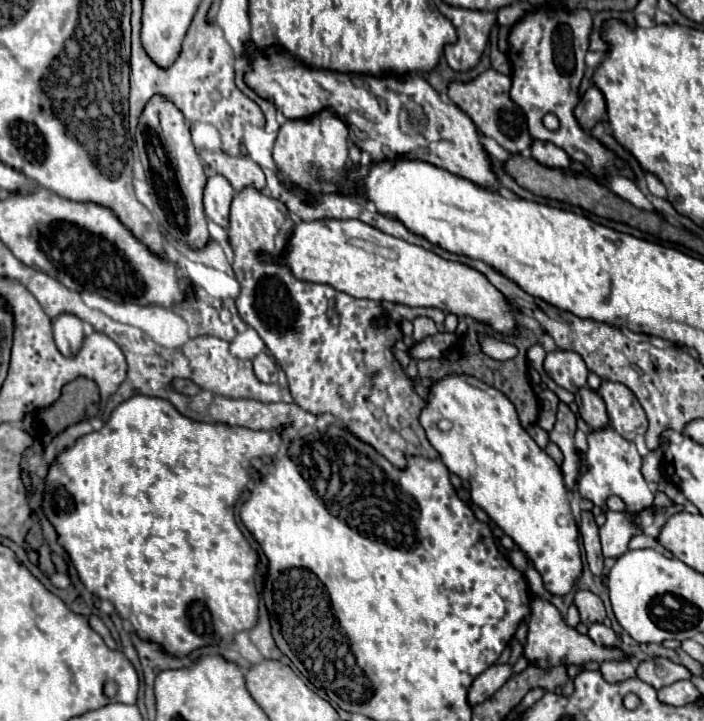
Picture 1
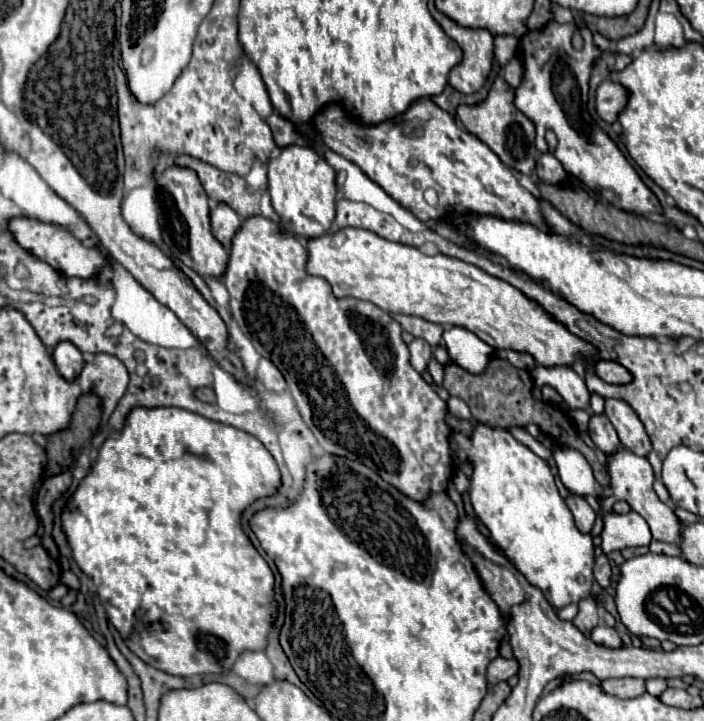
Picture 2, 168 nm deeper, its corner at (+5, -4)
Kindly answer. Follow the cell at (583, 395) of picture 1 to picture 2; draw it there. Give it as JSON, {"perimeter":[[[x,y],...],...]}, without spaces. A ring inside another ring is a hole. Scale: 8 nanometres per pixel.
{"perimeter":[[[591,415],[589,435],[591,435],[595,447],[601,449],[605,455],[617,453],[621,449],[621,441],[617,437],[617,431],[605,415]]]}

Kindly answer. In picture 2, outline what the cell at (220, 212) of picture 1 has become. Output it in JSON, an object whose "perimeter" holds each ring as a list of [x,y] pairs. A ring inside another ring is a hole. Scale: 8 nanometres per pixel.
{"perimeter":[[[215,205],[211,209],[211,231],[215,235],[215,239],[227,249],[231,251],[231,241],[235,237],[235,233],[241,227],[241,217],[227,205]]]}

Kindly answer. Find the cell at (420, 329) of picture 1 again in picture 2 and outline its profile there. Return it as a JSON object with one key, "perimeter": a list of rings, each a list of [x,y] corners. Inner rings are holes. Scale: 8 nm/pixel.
{"perimeter":[[[413,339],[413,343],[409,345],[409,353],[411,353],[411,365],[417,373],[427,371],[427,365],[431,361],[431,345],[423,339]]]}

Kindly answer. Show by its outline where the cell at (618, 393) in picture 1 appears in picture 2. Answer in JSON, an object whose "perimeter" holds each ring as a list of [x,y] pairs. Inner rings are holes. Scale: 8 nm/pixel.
{"perimeter":[[[607,399],[605,401],[605,415],[613,423],[613,427],[619,433],[619,439],[625,449],[633,451],[635,455],[647,457],[651,453],[651,439],[645,431],[645,425],[637,417],[637,413],[619,399]]]}

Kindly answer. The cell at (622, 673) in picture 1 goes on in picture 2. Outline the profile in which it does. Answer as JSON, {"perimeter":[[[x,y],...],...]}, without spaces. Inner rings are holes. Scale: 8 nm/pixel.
{"perimeter":[[[625,677],[625,679],[605,679],[601,683],[601,687],[609,695],[615,695],[615,697],[621,697],[621,699],[639,697],[639,695],[645,693],[645,681],[643,679],[631,679],[631,677]]]}

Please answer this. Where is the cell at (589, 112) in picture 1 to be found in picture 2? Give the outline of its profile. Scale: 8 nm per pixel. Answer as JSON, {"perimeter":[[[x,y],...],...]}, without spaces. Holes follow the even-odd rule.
{"perimeter":[[[605,79],[599,89],[597,89],[597,113],[601,115],[601,119],[615,123],[619,113],[627,107],[629,101],[629,93],[623,85]]]}

